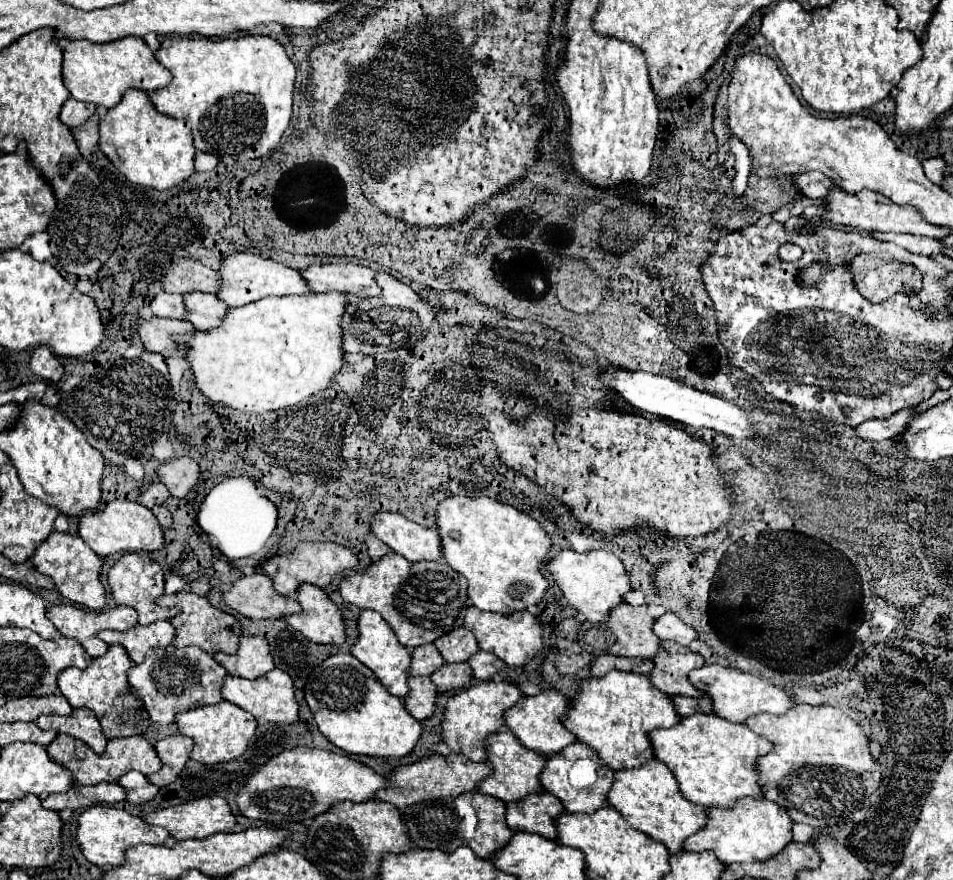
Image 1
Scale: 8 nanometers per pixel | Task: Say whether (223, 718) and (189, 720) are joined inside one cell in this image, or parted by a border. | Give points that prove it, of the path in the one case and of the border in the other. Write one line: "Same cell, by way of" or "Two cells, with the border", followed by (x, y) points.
Same cell, by way of (206, 720)

